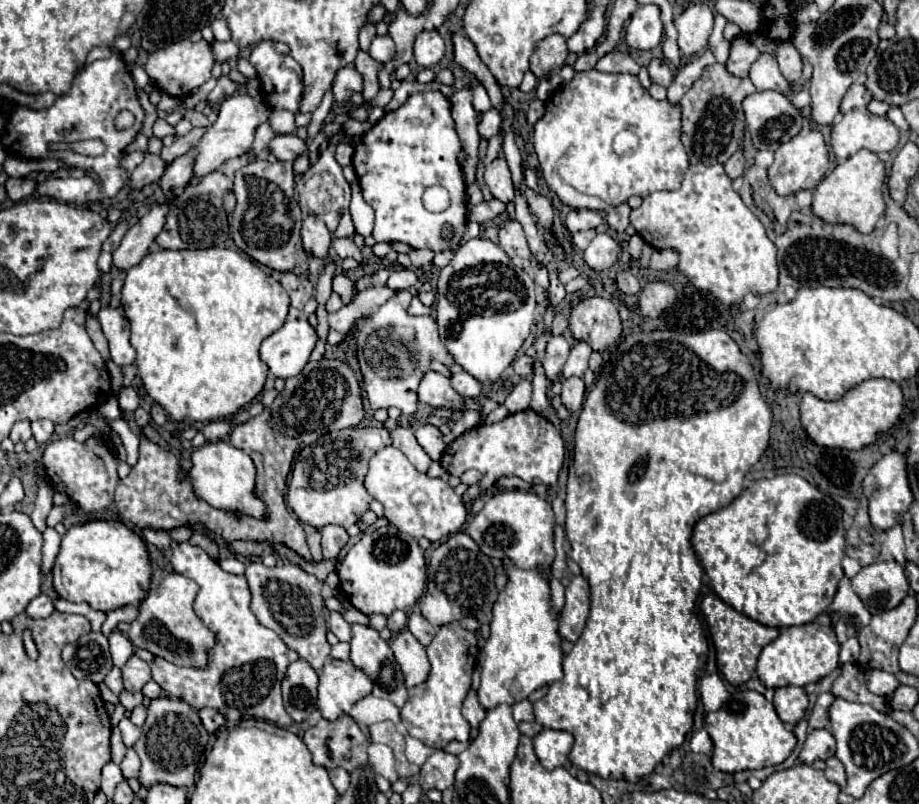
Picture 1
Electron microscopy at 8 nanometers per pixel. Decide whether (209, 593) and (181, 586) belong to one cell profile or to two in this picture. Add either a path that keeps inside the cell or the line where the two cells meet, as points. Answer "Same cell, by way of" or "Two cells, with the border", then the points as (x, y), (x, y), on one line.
Two cells, with the border (214, 648), (217, 644), (216, 634), (197, 617), (193, 609), (194, 600), (200, 587), (192, 579), (171, 571)

